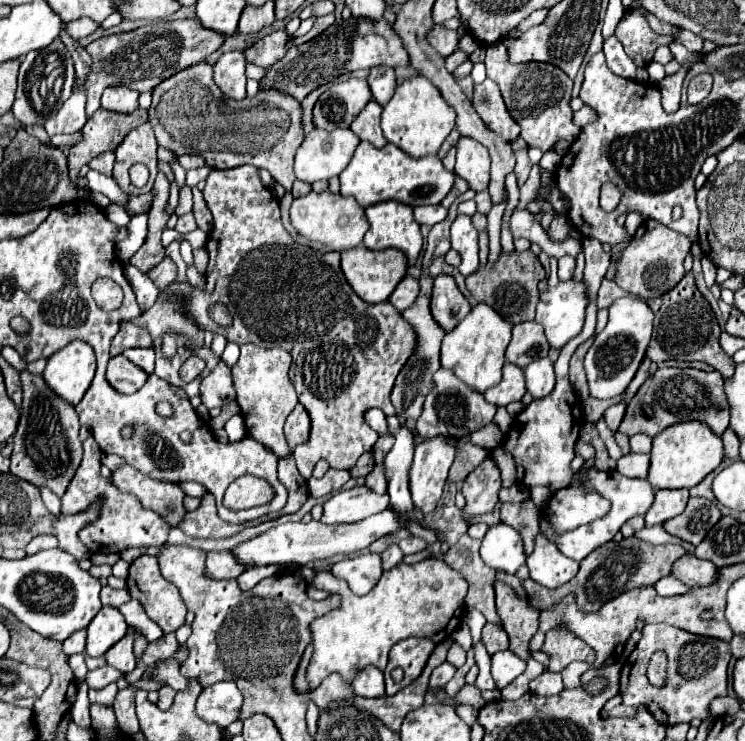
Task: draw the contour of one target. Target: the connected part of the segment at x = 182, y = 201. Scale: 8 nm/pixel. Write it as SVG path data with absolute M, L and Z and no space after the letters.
M183 186L181 192L179 192L179 204L177 204L177 208L175 208L175 214L177 214L177 216L183 216L183 214L191 212L191 208L193 208L191 188L189 188L189 186Z

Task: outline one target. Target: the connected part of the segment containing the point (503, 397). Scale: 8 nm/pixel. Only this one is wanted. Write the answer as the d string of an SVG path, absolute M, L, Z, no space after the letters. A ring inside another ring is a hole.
M507 362L503 366L503 380L485 392L485 400L495 406L507 406L511 402L521 400L523 394L525 394L523 368Z

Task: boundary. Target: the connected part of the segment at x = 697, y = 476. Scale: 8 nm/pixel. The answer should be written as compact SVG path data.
M687 420L683 424L673 424L659 432L653 438L651 450L651 466L647 480L653 488L693 488L697 486L709 472L713 472L723 460L723 444L717 434L711 432L709 426L699 420Z

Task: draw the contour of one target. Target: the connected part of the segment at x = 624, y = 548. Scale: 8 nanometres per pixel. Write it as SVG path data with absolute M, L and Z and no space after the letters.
M631 536L621 540L619 544L615 542L607 542L601 548L595 548L589 556L585 556L585 560L581 560L581 568L577 572L577 576L573 580L569 580L567 584L563 584L561 588L555 590L547 590L540 584L531 579L523 580L521 586L527 592L529 604L537 610L545 610L551 608L551 604L559 602L561 598L565 598L567 594L575 594L579 598L579 608L585 612L595 612L597 608L601 608L601 604L605 604L607 600L631 590L631 588L639 588L645 584L655 584L657 580L665 578L671 574L671 566L677 558L689 554L683 546L675 546L675 544L663 544L663 546L653 546L649 542L641 542L639 538Z

